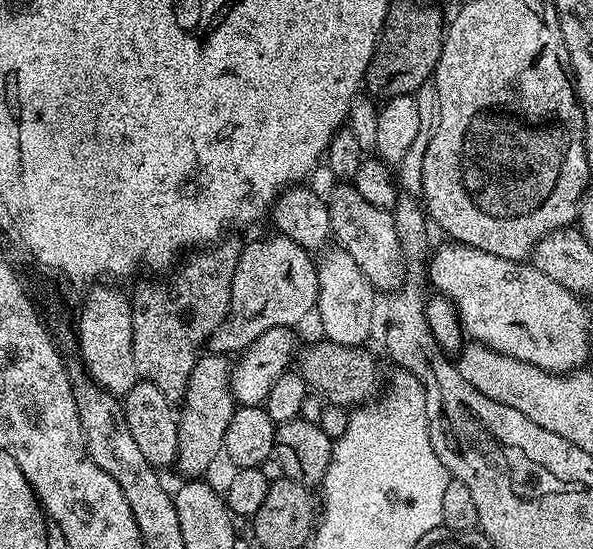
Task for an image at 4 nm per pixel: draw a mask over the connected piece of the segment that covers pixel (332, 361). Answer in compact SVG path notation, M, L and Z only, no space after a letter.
M319 342L312 343L309 347L301 346L295 356L295 366L304 382L315 394L317 391L318 394L325 395L330 402L337 403L340 407L351 408L369 402L377 394L376 363L372 360L371 353L364 351L363 346L347 347L341 343Z

